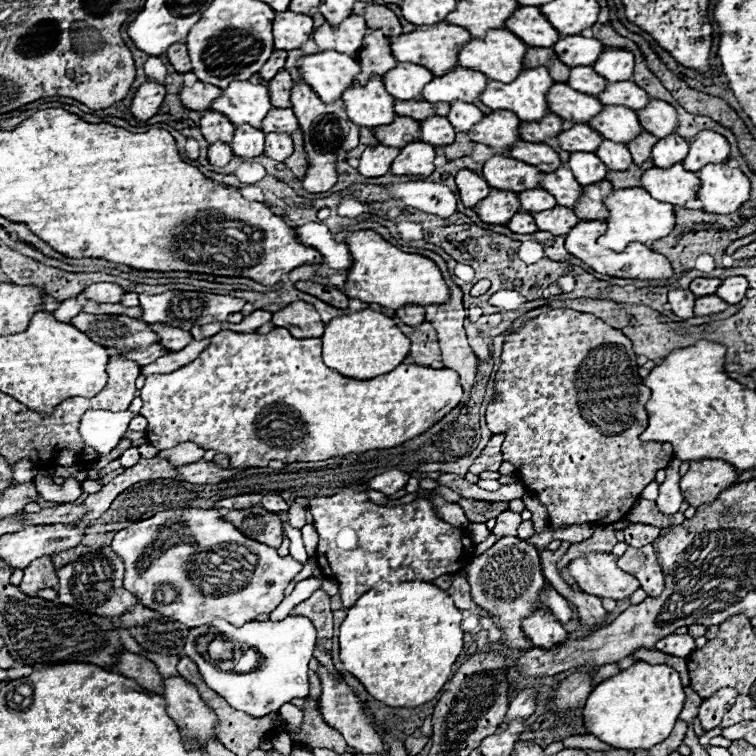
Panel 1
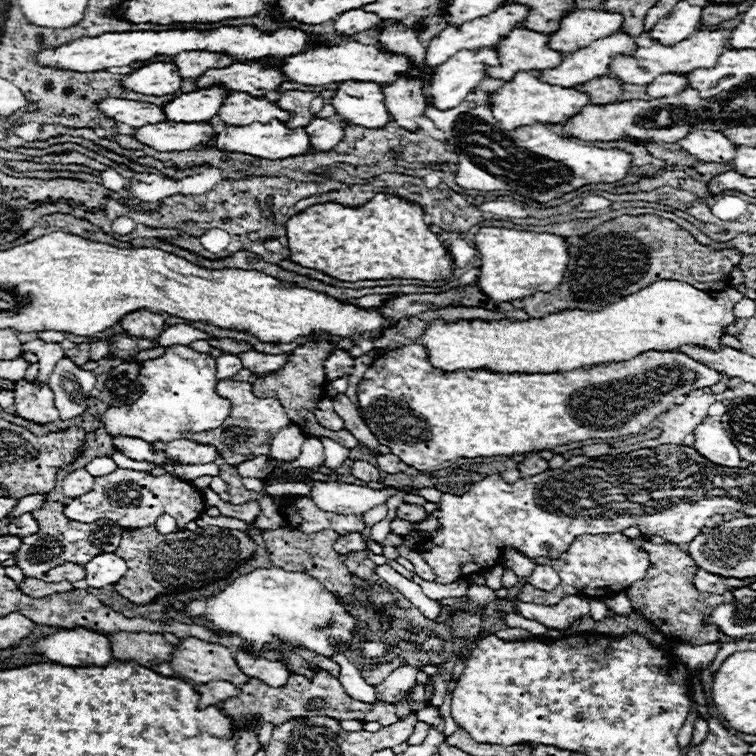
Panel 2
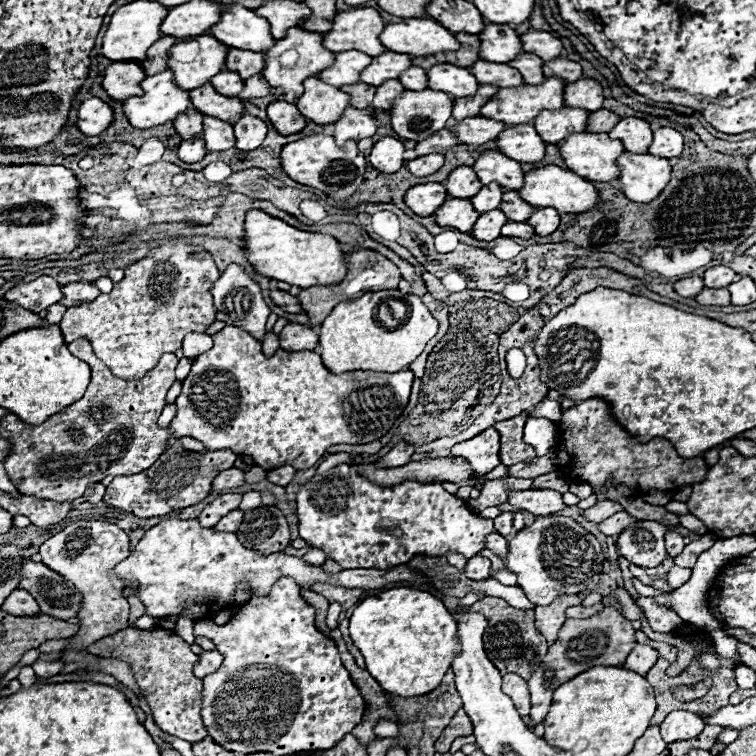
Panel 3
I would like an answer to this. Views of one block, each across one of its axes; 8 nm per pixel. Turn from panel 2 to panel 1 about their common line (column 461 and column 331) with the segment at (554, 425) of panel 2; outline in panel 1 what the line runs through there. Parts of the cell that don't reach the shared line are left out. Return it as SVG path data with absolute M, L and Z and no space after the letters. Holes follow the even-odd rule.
M274 328L268 334L242 334L222 330L212 336L210 346L190 364L170 372L152 374L140 390L144 406L140 414L148 420L146 436L158 450L180 442L196 442L204 450L228 454L230 466L264 468L270 460L320 462L344 454L362 454L400 446L434 426L460 404L462 386L458 374L450 368L428 368L418 364L400 364L390 374L370 380L340 376L324 366L320 338L294 338L286 328Z

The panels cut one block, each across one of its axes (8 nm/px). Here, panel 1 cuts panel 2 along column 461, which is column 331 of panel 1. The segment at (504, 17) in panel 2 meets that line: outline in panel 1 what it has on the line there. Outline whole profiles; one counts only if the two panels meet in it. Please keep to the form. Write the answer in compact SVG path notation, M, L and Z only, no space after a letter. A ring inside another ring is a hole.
M352 14L352 18L346 18L338 26L322 24L314 32L314 42L320 50L336 50L342 54L358 54L364 42L364 36L368 34L366 20Z

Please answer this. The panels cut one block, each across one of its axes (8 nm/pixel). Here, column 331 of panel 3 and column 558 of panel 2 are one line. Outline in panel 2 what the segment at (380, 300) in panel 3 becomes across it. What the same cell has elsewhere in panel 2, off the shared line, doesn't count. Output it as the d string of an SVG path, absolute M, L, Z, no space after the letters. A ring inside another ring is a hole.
M660 280L652 286L622 298L614 306L608 306L600 312L584 312L584 310L566 310L558 314L550 314L546 318L532 318L526 322L506 322L506 320L460 320L460 322L434 322L420 336L420 342L428 348L430 360L436 368L446 372L454 372L458 368L490 368L498 372L566 372L588 364L612 362L612 360L628 360L648 350L674 352L676 346L698 344L708 348L718 348L724 336L722 330L728 328L736 318L732 314L734 302L744 294L734 286L720 294L704 294L684 282Z

